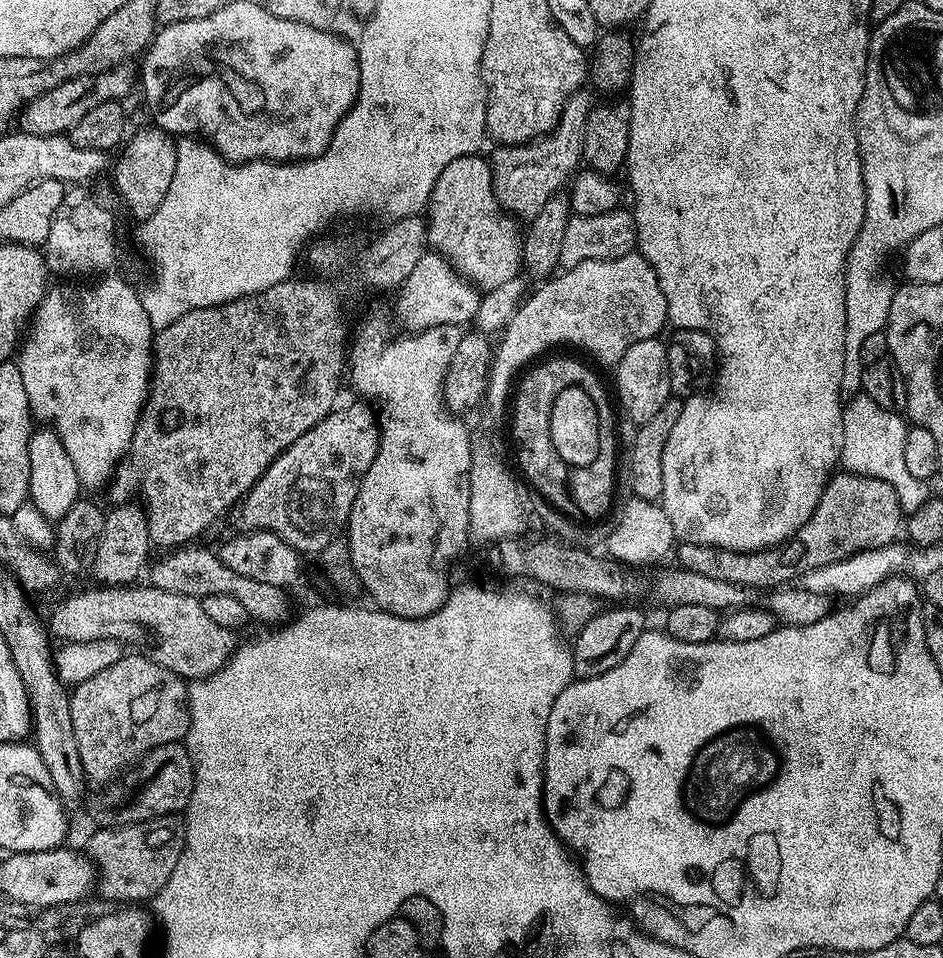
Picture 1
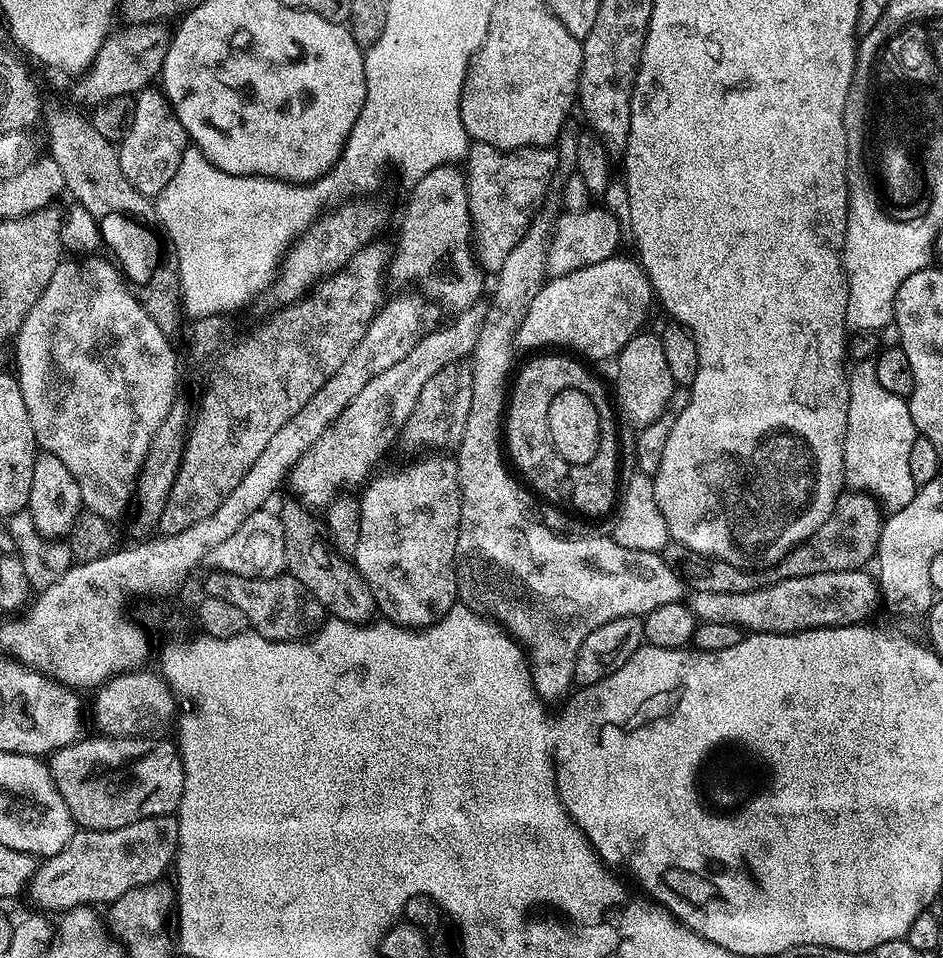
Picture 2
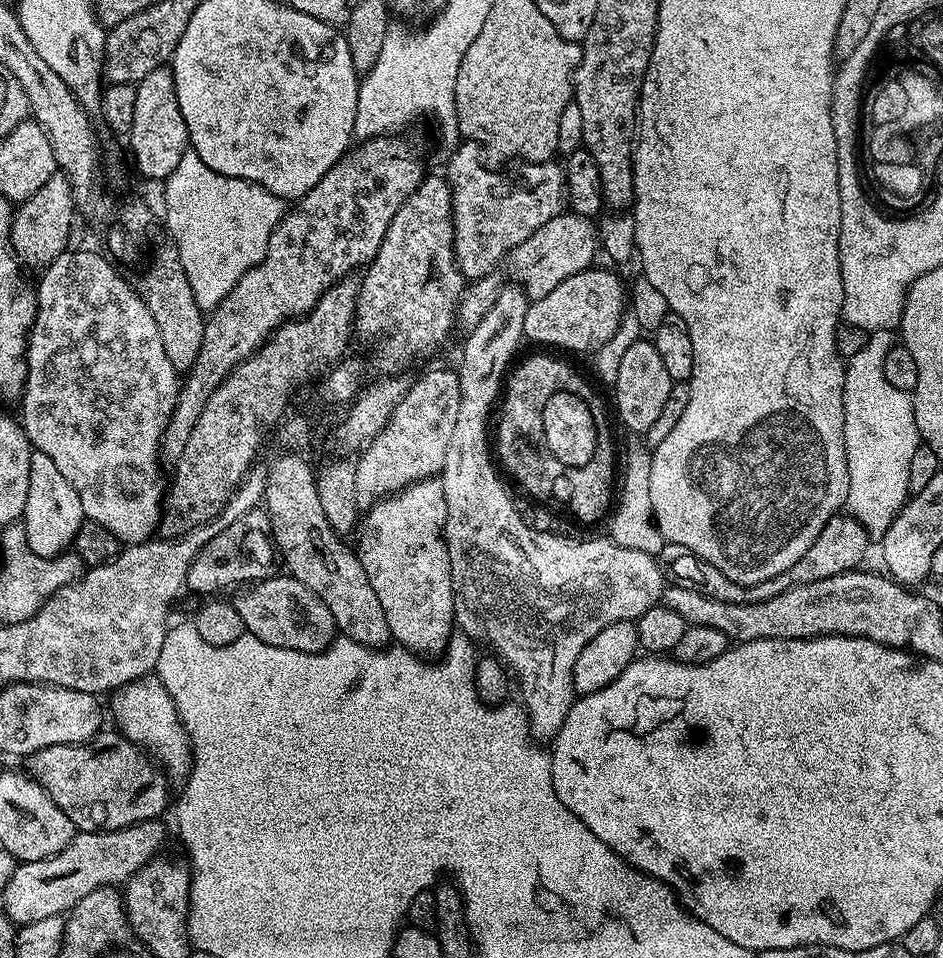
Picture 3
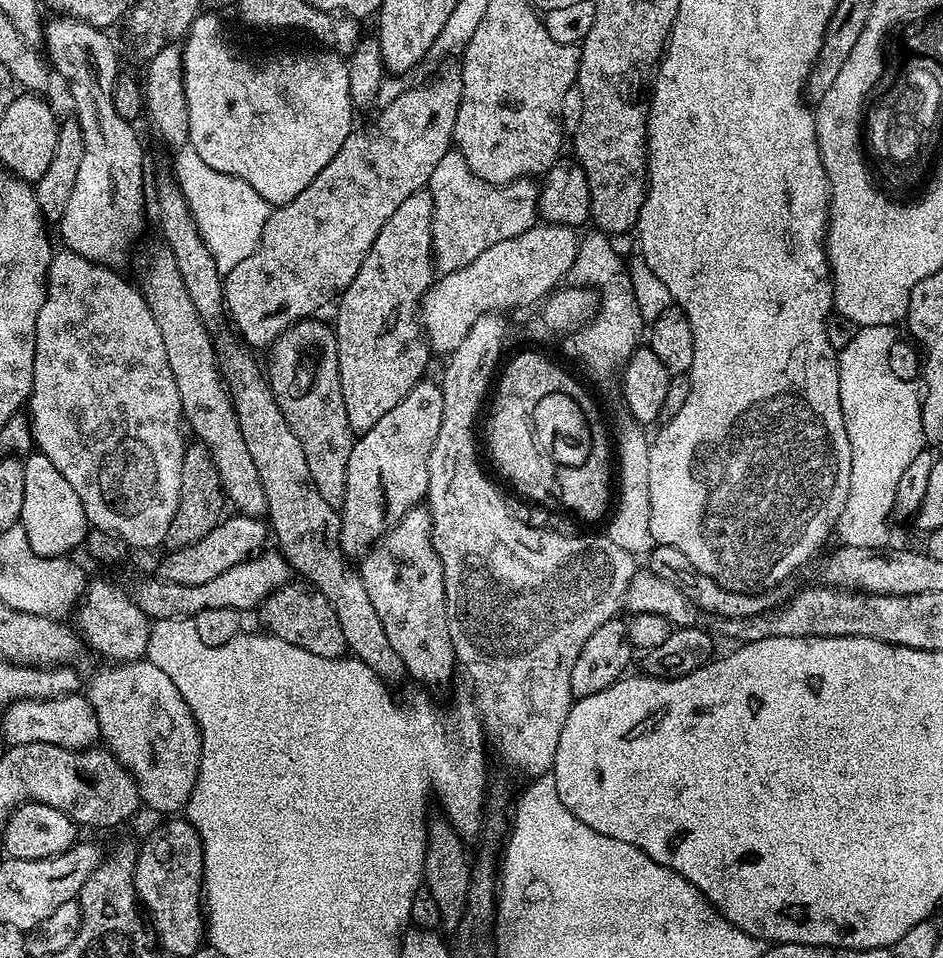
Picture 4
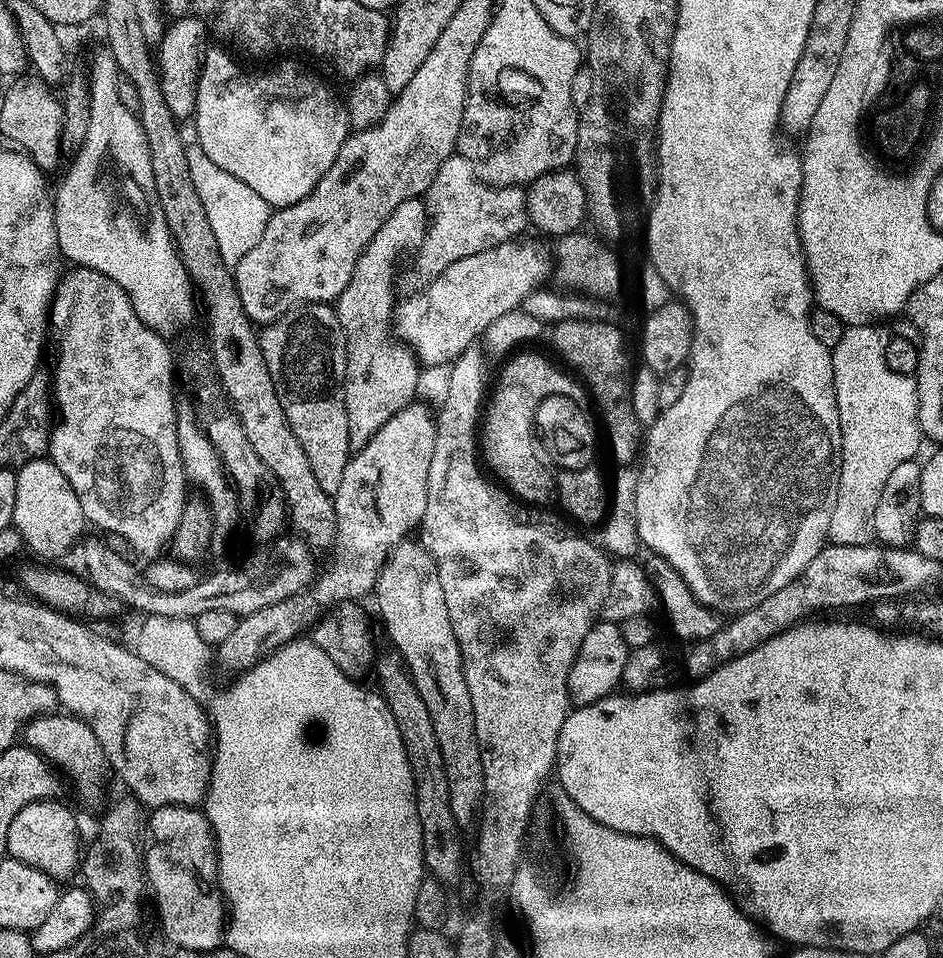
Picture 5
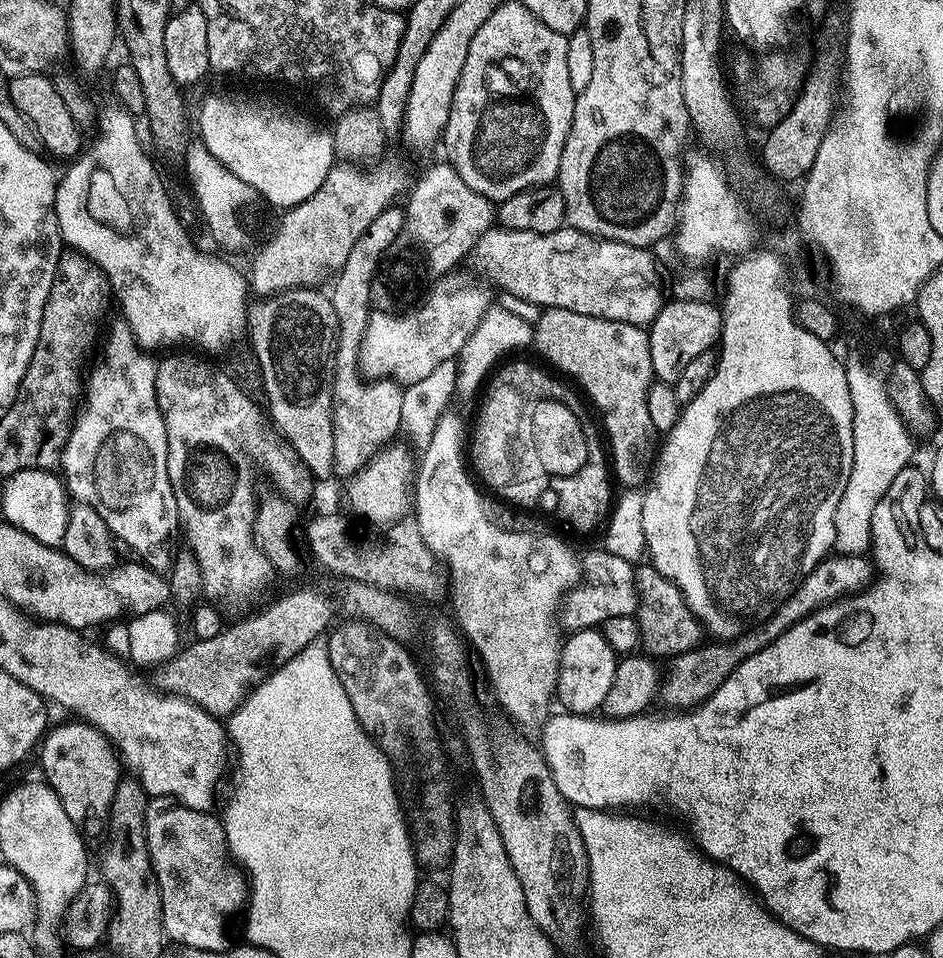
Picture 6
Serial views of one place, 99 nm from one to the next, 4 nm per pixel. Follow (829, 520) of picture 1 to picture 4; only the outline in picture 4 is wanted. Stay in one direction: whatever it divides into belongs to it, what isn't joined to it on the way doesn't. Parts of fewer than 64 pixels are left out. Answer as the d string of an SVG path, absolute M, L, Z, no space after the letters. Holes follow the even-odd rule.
M656 544L647 557L646 563L648 563L646 564L647 571L658 574L658 578L666 578L666 582L674 582L683 592L698 598L699 607L707 615L709 612L709 617L712 618L725 620L726 618L757 616L763 612L779 609L781 604L787 604L794 595L794 587L792 588L793 581L791 579L783 580L780 584L776 584L773 588L768 589L767 592L753 594L751 592L726 590L718 582L709 579L703 580L700 573L685 561L682 550L674 550L674 546L666 546L665 544Z

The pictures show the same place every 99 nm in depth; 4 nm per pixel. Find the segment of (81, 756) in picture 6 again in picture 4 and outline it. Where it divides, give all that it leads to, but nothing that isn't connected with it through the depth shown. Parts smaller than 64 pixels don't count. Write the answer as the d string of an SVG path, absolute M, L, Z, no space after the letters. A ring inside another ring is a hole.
M73 694L53 700L15 700L6 709L4 716L4 744L26 742L50 742L63 748L91 748L100 740L100 727L96 711L87 695Z

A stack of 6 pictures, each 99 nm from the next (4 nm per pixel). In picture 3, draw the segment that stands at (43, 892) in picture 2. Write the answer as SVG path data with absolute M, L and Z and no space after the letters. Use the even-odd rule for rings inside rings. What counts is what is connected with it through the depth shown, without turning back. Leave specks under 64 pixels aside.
M163 819L143 820L113 832L77 831L72 841L58 854L41 860L17 863L10 882L2 890L3 912L19 926L39 922L41 918L64 916L90 890L120 886L135 876L138 869L152 861L164 844Z

